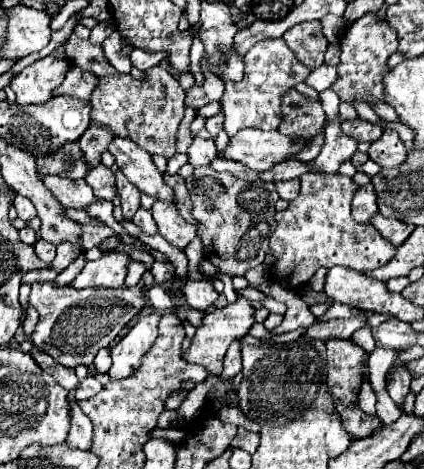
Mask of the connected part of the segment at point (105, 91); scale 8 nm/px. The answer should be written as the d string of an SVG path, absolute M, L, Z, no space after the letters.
M75 25L71 37L65 43L65 53L71 65L83 71L91 71L97 77L97 87L91 93L91 123L109 129L115 137L131 139L151 155L163 155L165 159L173 157L177 153L177 127L185 111L185 91L179 81L159 65L145 69L143 79L119 73L105 59L103 47L93 45L89 35L91 29Z

